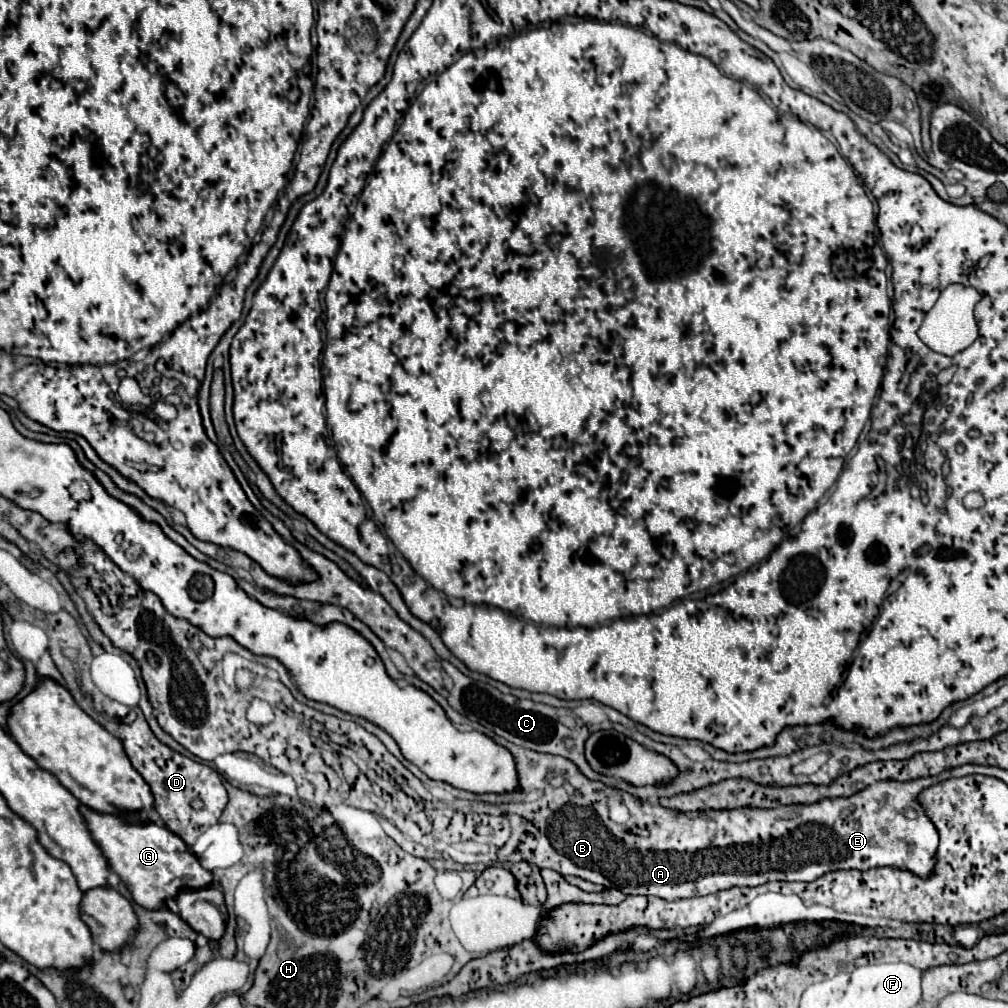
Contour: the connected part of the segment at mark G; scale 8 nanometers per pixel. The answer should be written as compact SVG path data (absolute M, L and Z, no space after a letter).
M79 806L87 828L101 848L109 870L115 872L129 888L133 900L149 910L157 910L165 904L167 898L177 896L181 888L203 888L213 882L213 876L197 864L197 858L189 852L187 844L169 832L165 826L155 822L149 824L131 824L115 814L101 814L87 806Z

